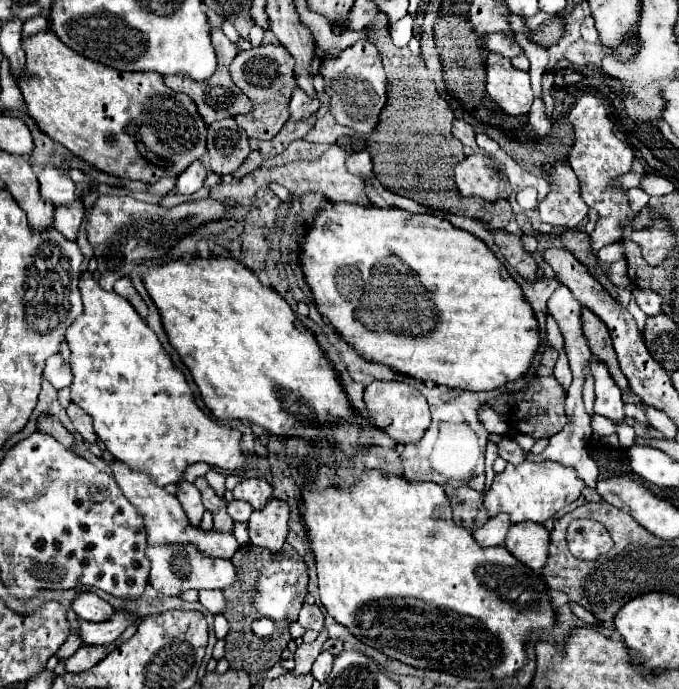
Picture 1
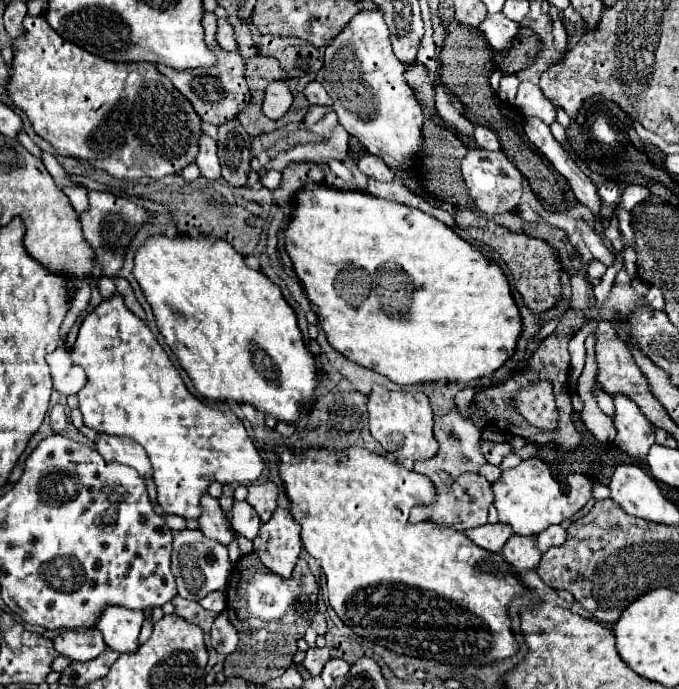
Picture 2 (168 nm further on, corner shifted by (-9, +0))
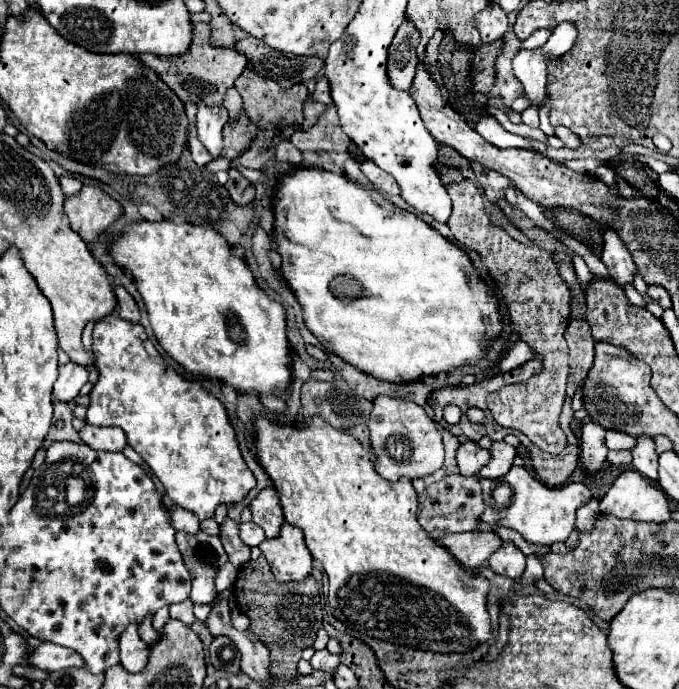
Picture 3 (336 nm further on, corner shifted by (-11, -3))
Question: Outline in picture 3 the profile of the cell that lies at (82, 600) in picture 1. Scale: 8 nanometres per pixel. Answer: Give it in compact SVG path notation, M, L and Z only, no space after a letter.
M129 624L125 632L121 632L119 654L121 654L121 664L129 672L141 672L145 668L149 658L149 646L141 640L137 624Z

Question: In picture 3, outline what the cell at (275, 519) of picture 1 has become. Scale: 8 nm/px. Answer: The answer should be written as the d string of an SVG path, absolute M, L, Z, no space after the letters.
M283 524L275 540L263 540L259 550L267 558L271 572L281 582L303 580L311 574L313 558L303 542L303 532L297 526Z

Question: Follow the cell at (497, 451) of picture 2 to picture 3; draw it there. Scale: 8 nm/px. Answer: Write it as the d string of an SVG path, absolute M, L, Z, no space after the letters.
M465 440L457 450L457 464L461 468L461 474L473 476L477 474L489 460L489 448L481 448L473 440Z

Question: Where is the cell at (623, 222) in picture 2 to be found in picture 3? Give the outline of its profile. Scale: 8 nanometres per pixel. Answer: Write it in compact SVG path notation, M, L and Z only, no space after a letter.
M599 166L599 168L595 170L595 176L597 176L615 196L619 196L619 186L617 186L617 180L615 180L615 172L613 172L609 166Z

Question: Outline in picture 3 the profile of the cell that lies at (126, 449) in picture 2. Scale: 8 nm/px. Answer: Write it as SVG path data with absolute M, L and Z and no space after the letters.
M87 424L79 436L93 450L121 452L127 446L127 438L123 436L121 428L95 428Z

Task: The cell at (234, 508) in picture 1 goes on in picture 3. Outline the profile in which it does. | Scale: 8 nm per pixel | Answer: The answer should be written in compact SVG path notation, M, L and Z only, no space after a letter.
M241 522L239 530L241 530L241 540L247 546L259 546L265 540L263 528L259 528L255 522Z

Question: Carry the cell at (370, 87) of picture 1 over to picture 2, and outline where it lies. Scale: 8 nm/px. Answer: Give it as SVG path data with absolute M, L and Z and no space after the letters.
M377 5L357 13L333 39L333 43L327 45L325 63L317 71L317 81L333 99L333 111L349 135L357 137L371 155L379 157L389 169L393 169L409 191L423 197L437 209L449 209L449 203L431 197L423 189L419 175L423 109L403 73L405 67L397 61L397 57L393 57L383 9Z

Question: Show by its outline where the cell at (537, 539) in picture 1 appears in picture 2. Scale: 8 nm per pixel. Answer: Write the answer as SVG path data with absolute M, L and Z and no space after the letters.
M511 535L507 543L503 545L501 551L503 559L515 569L515 571L525 571L525 569L537 569L541 561L541 553L537 549L535 537L521 537L521 535Z

